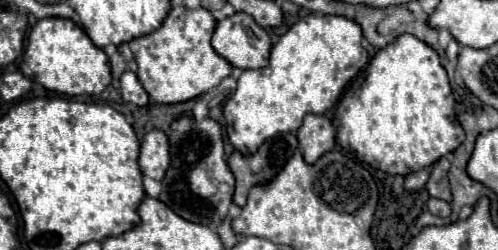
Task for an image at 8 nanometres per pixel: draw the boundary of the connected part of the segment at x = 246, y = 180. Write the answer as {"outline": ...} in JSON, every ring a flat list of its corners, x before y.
{"outline":[[291,133,281,137,267,139,257,153,251,157,243,157,241,153,233,153,229,157,229,169,235,175,235,195,233,203,243,207,251,187,269,183,289,161,293,151,297,149,297,139]]}

